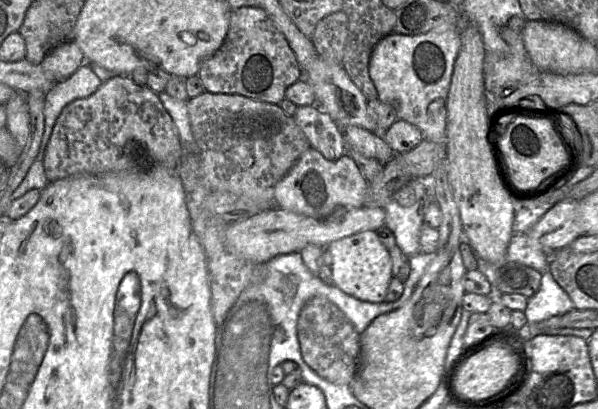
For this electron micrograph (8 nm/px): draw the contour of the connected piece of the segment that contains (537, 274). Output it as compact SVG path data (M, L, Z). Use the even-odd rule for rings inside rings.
M508 262L495 271L495 294L522 294L531 297L541 285L542 272L518 262Z

